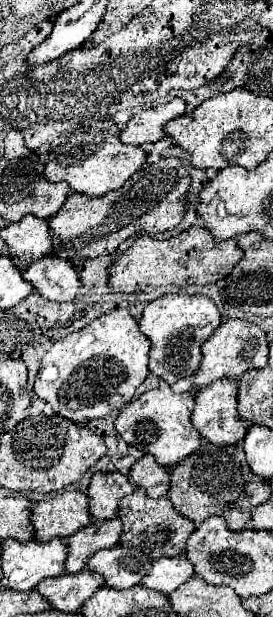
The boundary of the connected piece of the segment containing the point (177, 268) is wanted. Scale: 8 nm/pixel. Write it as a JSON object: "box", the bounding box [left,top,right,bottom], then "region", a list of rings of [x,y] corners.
{"box":[109,225,241,293],"region":[[[195,225],[163,241],[143,235],[117,259],[113,267],[109,267],[109,285],[113,291],[131,293],[141,291],[147,285],[187,287],[191,283],[215,283],[219,279],[225,279],[229,271],[239,263],[239,259],[241,249],[237,247],[237,239],[213,243],[213,235],[209,235],[205,227]]]}

